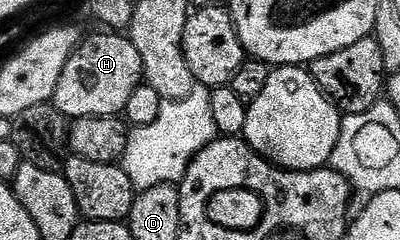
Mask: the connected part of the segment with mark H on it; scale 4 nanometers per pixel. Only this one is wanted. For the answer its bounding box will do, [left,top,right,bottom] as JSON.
[51,32,143,120]

